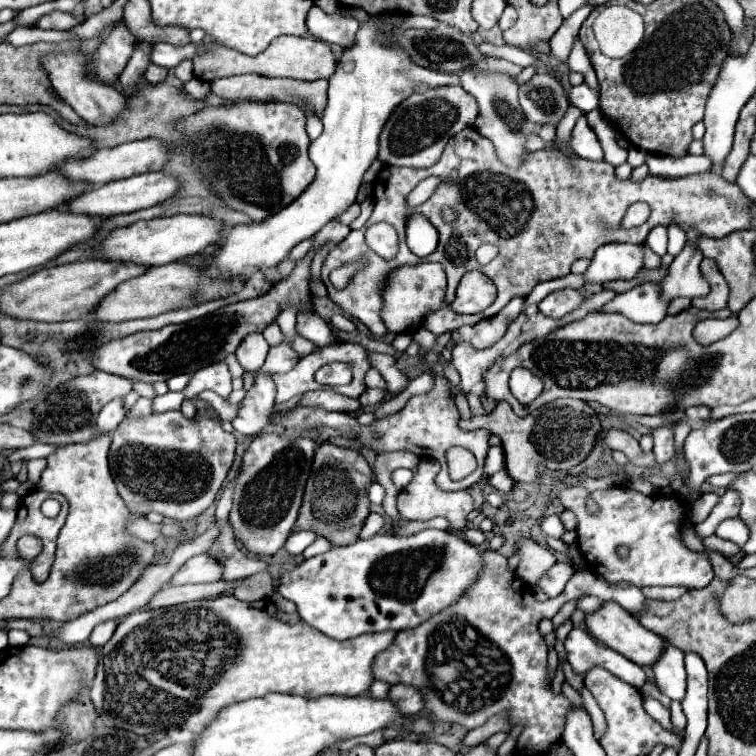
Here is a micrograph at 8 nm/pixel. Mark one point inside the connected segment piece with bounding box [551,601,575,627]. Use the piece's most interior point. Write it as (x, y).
(568, 608)

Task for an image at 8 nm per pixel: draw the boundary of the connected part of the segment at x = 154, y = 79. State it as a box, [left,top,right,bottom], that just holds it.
[145,67,167,83]

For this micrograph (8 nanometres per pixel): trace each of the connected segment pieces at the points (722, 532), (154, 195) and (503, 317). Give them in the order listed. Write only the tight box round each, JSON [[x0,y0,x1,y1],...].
[[715,519,749,547],[59,171,179,217],[471,297,525,349]]

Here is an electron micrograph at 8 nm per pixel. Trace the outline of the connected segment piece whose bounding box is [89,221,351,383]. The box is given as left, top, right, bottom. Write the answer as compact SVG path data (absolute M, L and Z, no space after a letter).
M337 221L327 223L313 237L311 251L297 263L291 277L287 281L275 283L265 295L261 295L257 299L225 305L211 315L205 315L201 319L195 319L195 321L189 321L189 323L183 323L183 325L167 325L167 327L157 329L157 331L141 331L141 333L133 333L133 335L127 335L127 337L121 337L121 339L107 341L107 343L95 347L95 351L89 355L91 365L97 371L127 377L131 381L157 383L157 381L167 381L169 377L179 375L179 373L191 375L197 369L201 369L203 365L209 365L211 361L221 361L227 353L235 353L235 349L239 347L241 339L247 333L263 331L269 323L273 323L281 309L285 309L289 305L301 309L307 301L311 303L309 269L311 269L313 257L325 245L337 245L339 241L343 241L349 235L349 231L351 229L343 223L337 223Z

